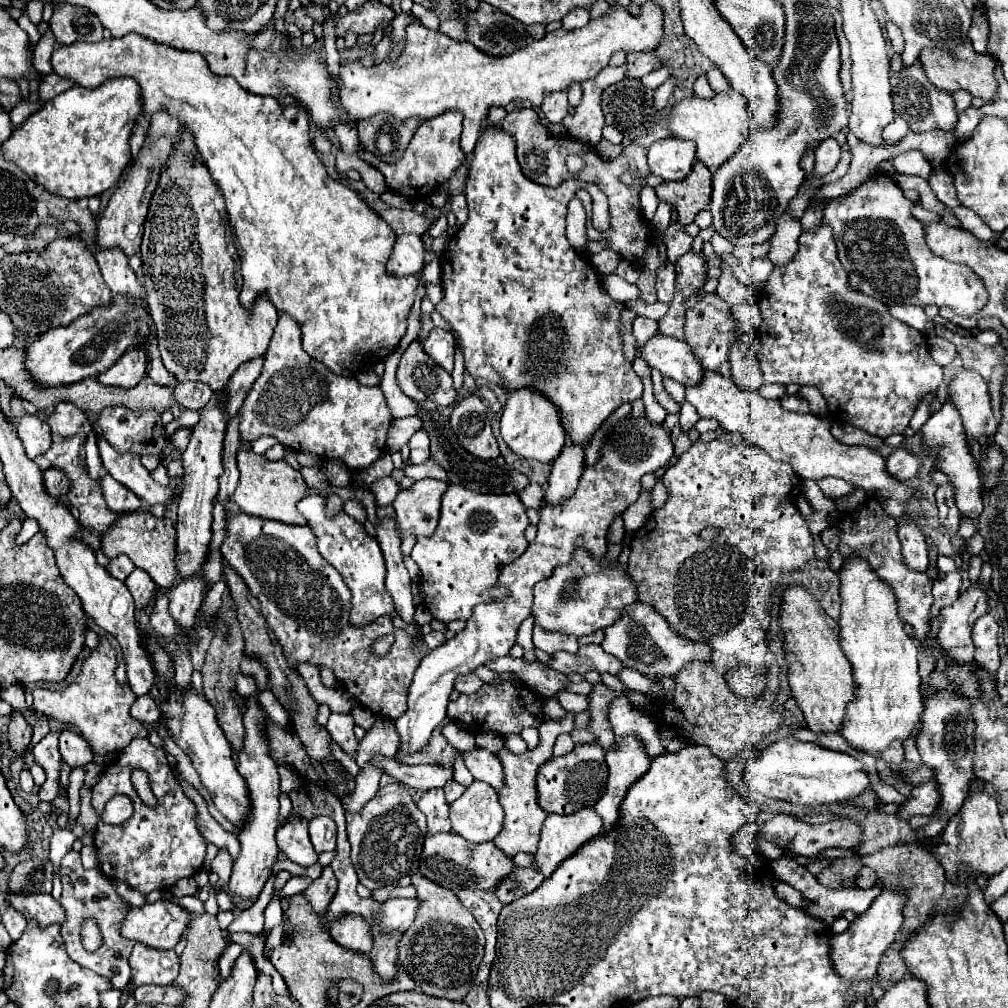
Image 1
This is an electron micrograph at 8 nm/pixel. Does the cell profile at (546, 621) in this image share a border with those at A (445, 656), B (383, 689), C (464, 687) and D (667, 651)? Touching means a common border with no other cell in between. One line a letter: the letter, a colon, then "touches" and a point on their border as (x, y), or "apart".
A: touches (559, 565)
B: apart
C: apart
D: touches (621, 613)

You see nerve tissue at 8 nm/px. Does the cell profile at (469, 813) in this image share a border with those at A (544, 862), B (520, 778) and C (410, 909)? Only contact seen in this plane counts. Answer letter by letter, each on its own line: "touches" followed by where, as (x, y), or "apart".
A: apart
B: touches (503, 815)
C: apart

